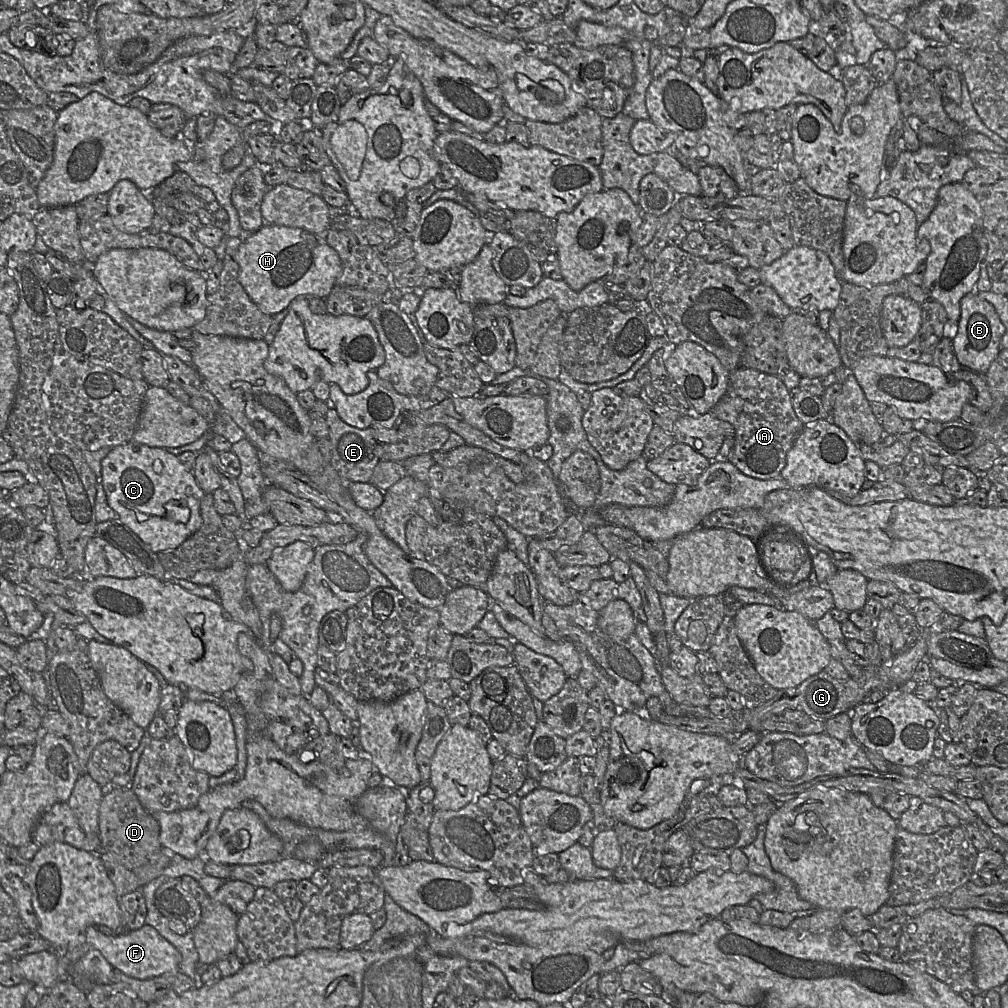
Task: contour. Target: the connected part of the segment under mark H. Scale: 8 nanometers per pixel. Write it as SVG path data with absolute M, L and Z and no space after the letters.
M264 224L257 231L247 234L239 246L237 261L242 286L251 300L269 315L287 309L300 295L325 299L337 285L342 272L338 253L322 235L277 224Z

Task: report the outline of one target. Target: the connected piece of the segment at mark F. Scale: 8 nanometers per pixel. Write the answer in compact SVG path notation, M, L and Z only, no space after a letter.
M144 925L138 930L117 935L106 935L95 927L89 926L85 932L85 942L73 949L54 950L59 955L58 971L61 980L69 980L70 967L90 949L98 950L107 962L122 974L139 980L146 980L179 971L181 954L162 937L153 927Z

